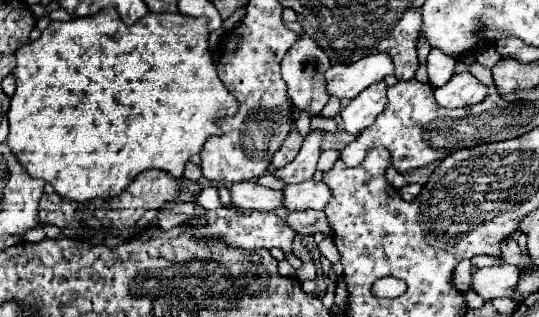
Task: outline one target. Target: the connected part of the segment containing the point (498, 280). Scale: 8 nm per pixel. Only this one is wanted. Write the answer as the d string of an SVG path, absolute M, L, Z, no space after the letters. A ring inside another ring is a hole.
M511 264L479 268L477 272L473 272L471 290L475 290L483 300L493 300L493 298L501 298L501 296L511 298L517 288L519 276L521 276L519 268L515 268Z

